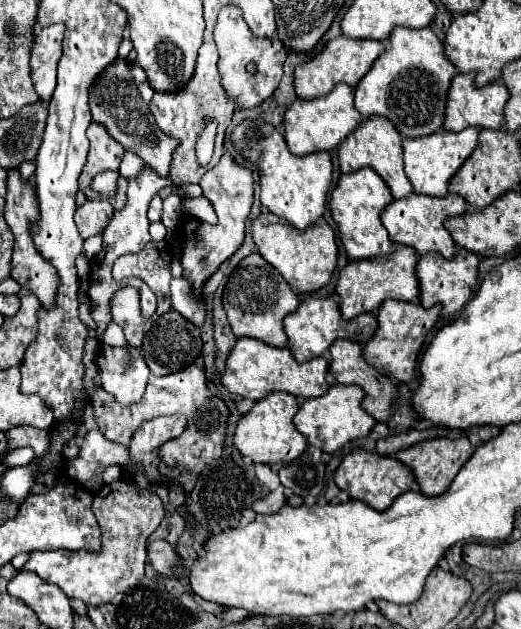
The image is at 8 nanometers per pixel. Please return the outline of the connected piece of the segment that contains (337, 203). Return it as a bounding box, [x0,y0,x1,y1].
[330,168,392,258]

